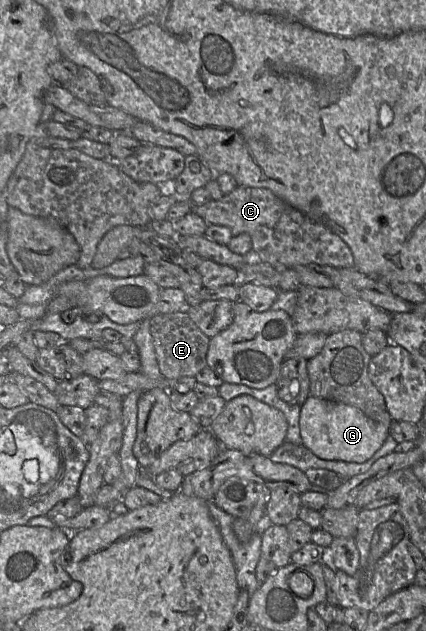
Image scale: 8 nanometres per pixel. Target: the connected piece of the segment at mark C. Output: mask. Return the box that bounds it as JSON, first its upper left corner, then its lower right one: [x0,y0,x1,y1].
[191,185,354,268]

